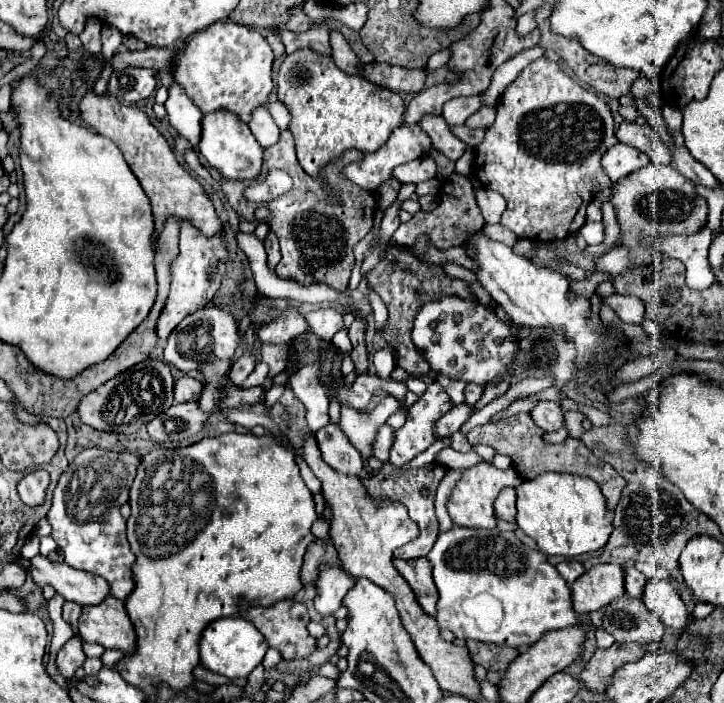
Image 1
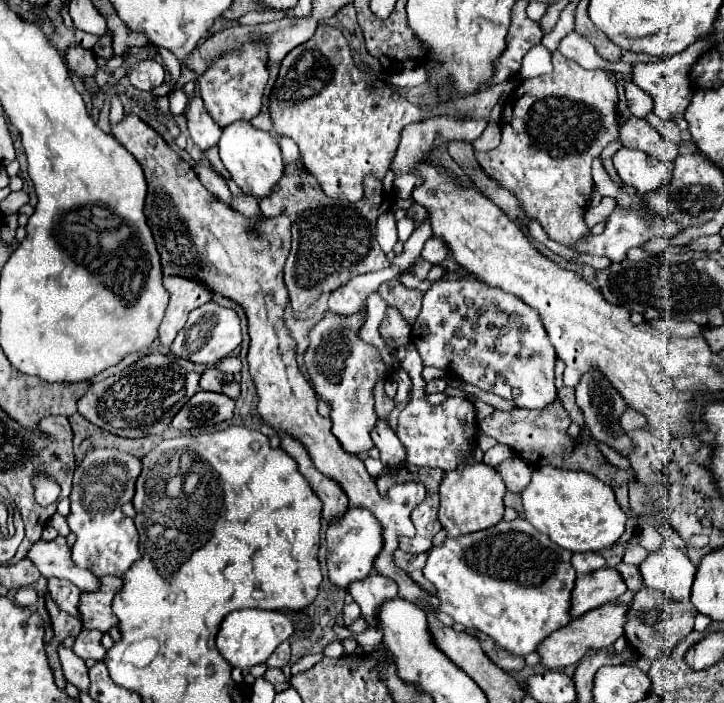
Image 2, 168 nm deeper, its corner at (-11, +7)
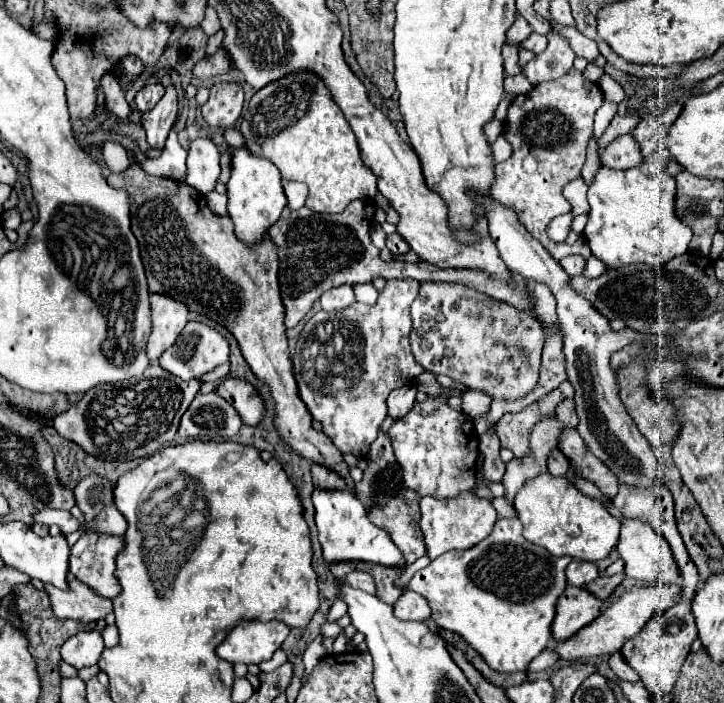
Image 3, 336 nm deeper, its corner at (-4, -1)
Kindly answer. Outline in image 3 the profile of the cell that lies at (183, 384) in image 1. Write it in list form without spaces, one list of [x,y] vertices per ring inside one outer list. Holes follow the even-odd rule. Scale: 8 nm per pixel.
[[[227,379],[215,387],[215,393],[219,397],[223,397],[225,401],[229,401],[245,423],[257,425],[261,421],[263,401],[249,383],[237,381],[237,379]]]

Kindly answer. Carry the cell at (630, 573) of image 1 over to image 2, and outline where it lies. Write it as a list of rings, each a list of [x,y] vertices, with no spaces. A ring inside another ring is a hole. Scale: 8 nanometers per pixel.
[[[618,563],[614,569],[622,575],[622,579],[624,579],[626,587],[628,587],[630,591],[638,591],[638,589],[642,587],[642,577],[640,577],[640,571],[638,571],[638,567],[636,567],[636,565]]]

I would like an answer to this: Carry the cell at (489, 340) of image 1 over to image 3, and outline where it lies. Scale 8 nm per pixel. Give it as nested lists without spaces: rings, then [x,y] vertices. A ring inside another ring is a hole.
[[[423,283],[419,289],[417,299],[411,305],[413,317],[413,331],[411,331],[411,351],[415,361],[431,371],[443,373],[457,383],[465,385],[467,389],[479,389],[481,393],[493,399],[507,399],[517,401],[525,399],[539,381],[539,367],[541,367],[541,349],[545,343],[543,329],[539,321],[525,311],[497,301],[493,297],[485,297],[471,287],[459,283]]]

